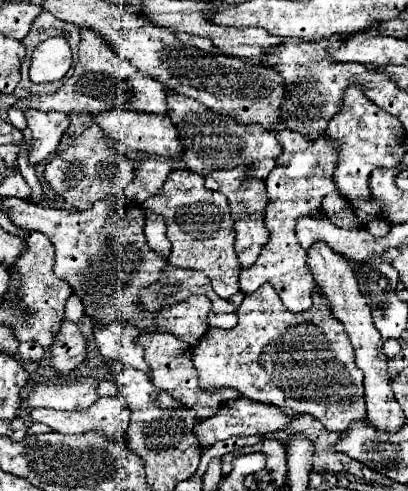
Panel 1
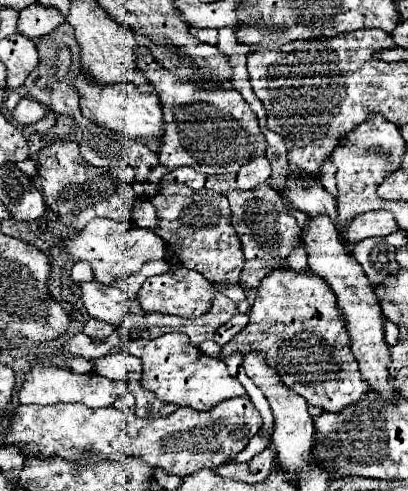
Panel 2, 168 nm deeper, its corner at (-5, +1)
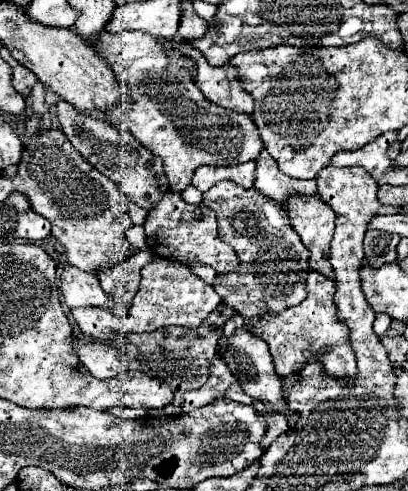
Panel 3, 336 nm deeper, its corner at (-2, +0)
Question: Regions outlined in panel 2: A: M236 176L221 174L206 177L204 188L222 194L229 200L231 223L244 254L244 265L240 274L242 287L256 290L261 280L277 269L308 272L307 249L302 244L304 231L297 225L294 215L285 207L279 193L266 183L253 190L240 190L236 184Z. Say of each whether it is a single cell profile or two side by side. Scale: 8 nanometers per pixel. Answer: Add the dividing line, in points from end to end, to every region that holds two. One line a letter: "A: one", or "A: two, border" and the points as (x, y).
A: two, border (301, 243), (288, 254), (283, 261), (282, 268)

